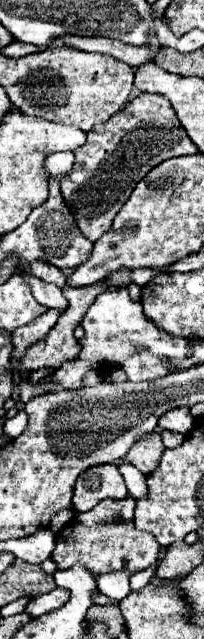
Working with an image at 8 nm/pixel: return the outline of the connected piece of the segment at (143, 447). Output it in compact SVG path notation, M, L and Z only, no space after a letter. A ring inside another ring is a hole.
M152 432L146 440L138 440L138 444L134 444L134 448L130 448L130 452L126 454L126 458L122 460L130 460L140 472L150 474L154 472L154 468L158 468L158 460L164 452L160 434Z

